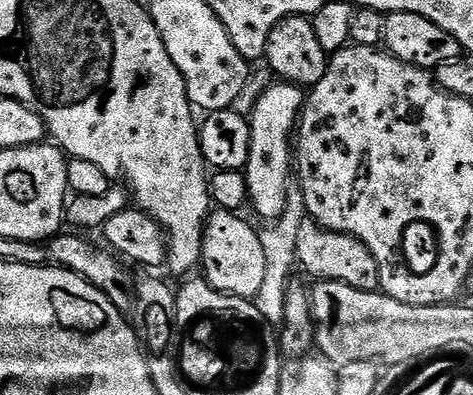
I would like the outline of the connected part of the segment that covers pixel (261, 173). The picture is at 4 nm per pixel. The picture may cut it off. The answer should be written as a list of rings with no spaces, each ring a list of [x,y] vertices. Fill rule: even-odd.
[[[271,83],[255,101],[255,108],[249,114],[251,142],[245,170],[247,196],[250,208],[255,208],[267,223],[283,214],[287,202],[287,176],[293,173],[293,134],[297,129],[297,118],[303,112],[304,100],[305,93],[300,86]]]

